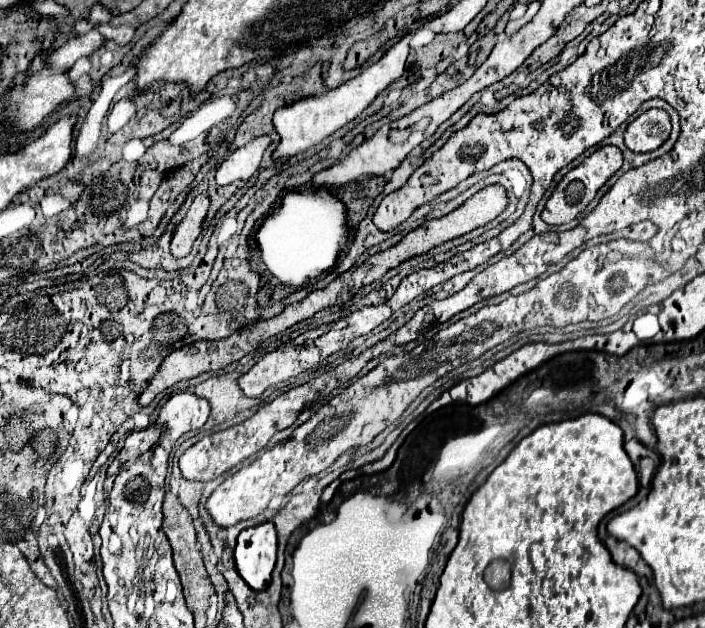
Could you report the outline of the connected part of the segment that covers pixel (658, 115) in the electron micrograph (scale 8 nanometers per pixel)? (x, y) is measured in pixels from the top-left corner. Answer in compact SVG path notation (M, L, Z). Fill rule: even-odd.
M650 109L628 125L624 141L634 153L648 153L658 149L670 137L670 129L670 115L664 109Z

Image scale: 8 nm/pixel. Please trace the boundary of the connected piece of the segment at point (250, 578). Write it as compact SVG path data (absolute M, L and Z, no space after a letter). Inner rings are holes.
M272 521L248 527L238 535L236 569L254 591L262 591L270 583L276 563L276 529Z

